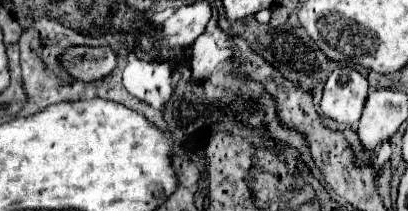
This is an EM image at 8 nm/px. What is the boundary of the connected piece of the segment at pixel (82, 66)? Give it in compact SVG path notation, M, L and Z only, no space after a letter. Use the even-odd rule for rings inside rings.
M76 47L68 49L62 63L74 77L82 81L96 81L106 77L116 67L116 55L110 47Z

